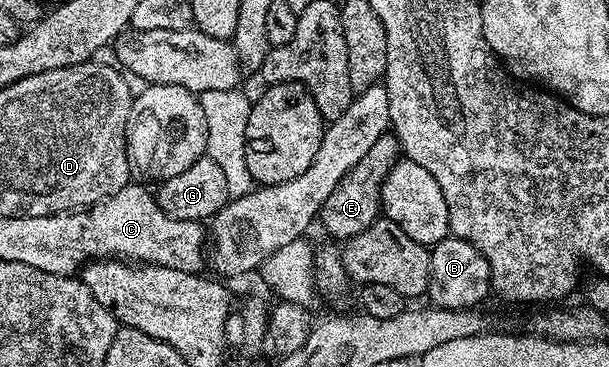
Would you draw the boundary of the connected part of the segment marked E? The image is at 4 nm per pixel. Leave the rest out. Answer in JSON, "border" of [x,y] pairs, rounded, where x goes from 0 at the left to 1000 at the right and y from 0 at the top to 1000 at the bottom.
{"border":[[[632,360],[626,376],[611,392],[609,406],[583,455],[576,455],[567,485],[537,531],[537,553],[530,553],[524,583],[524,613],[542,635],[545,654],[565,662],[573,649],[589,640],[589,629],[603,629],[609,608],[616,608],[627,589],[626,512],[635,477],[660,425],[658,387],[644,360]]]}

